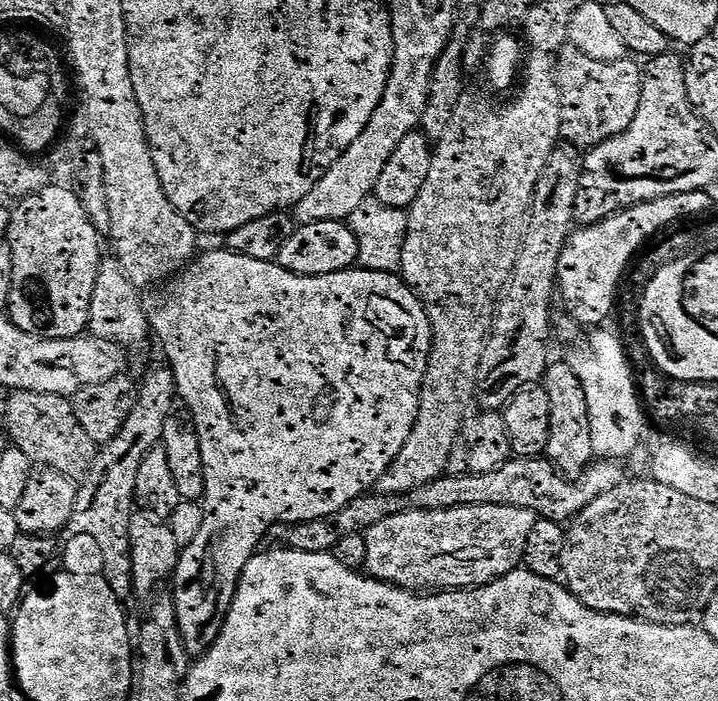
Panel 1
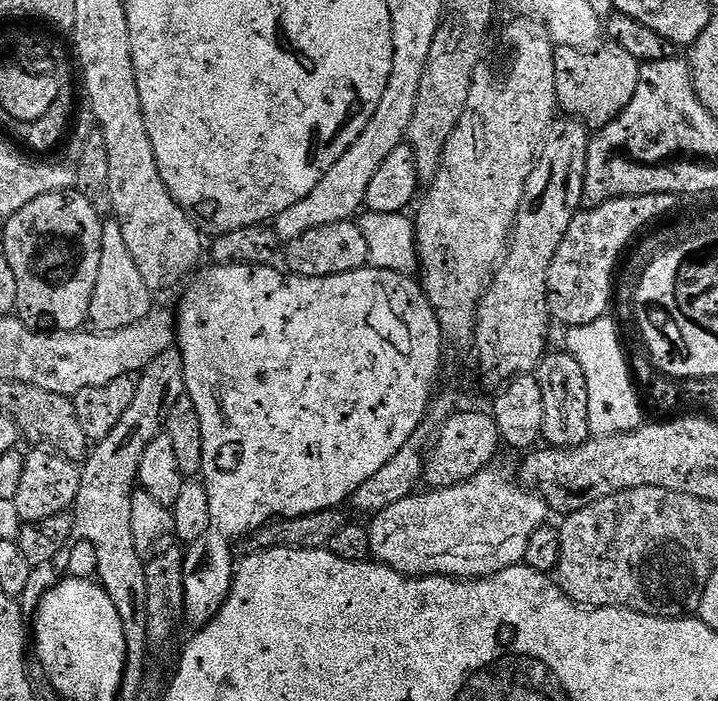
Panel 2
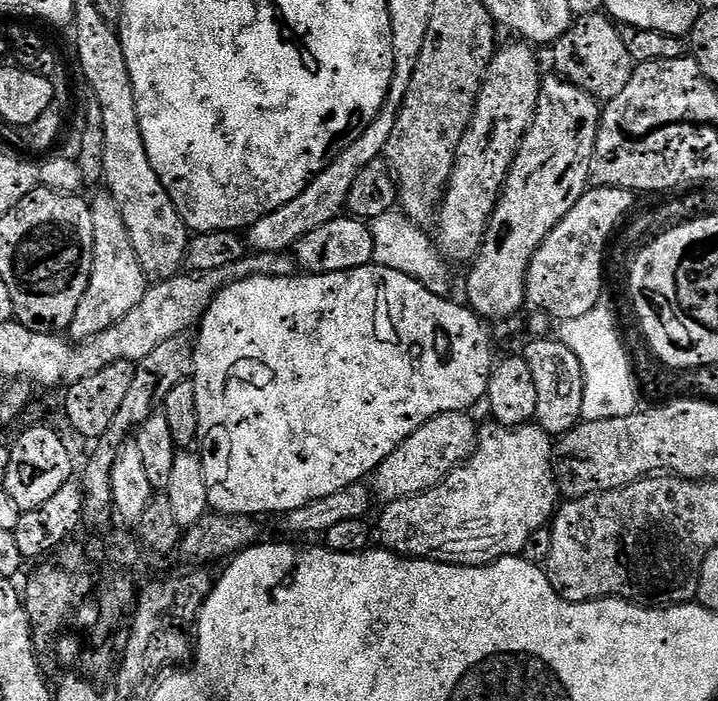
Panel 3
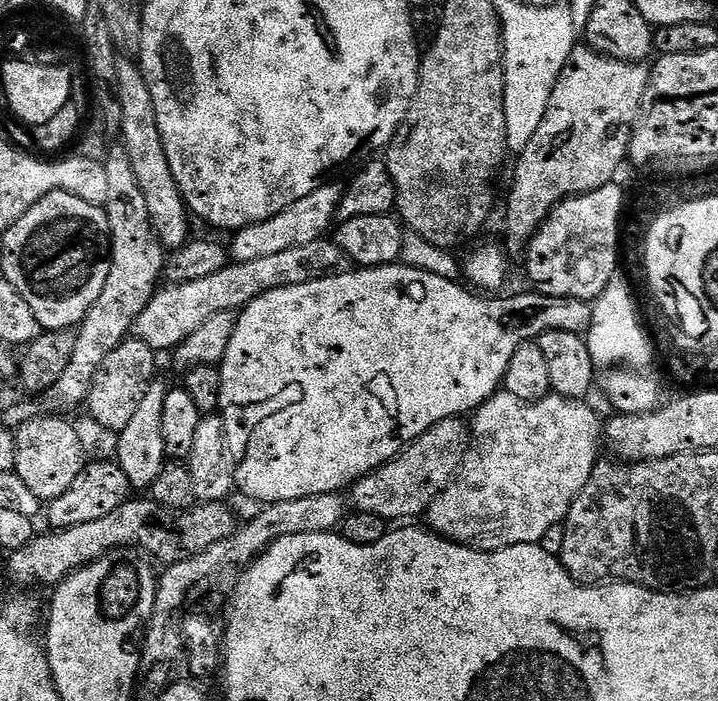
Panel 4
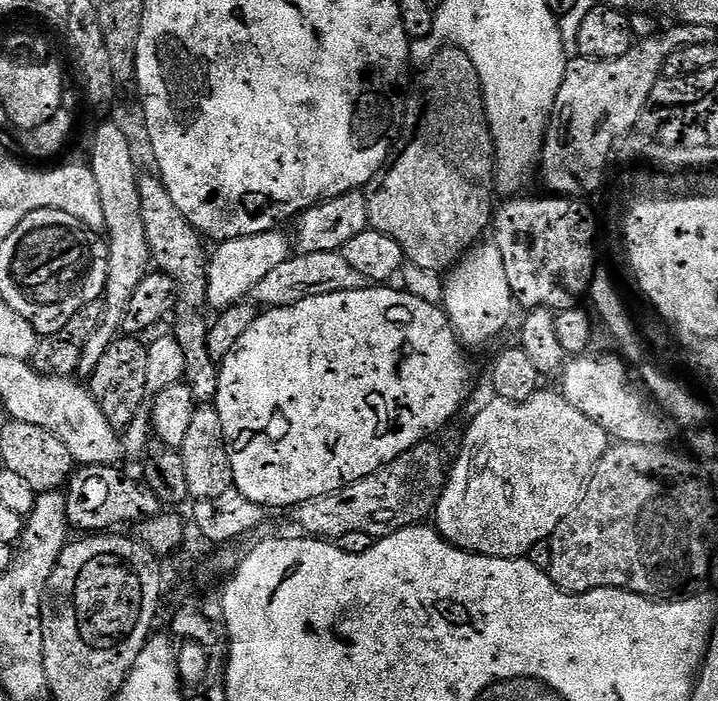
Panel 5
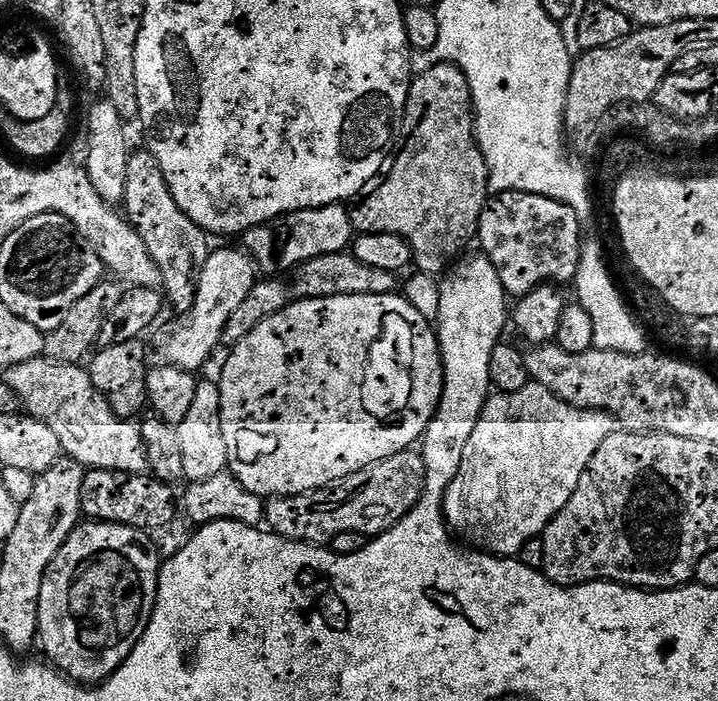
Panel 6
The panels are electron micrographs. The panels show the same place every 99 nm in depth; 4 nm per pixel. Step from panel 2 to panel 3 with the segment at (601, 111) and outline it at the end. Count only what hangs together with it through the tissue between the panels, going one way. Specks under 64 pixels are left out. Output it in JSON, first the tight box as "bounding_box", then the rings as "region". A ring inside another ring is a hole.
{"bounding_box":[555,15,634,94],"region":[[[581,15],[571,30],[560,37],[555,48],[557,62],[564,64],[565,70],[572,72],[568,73],[571,79],[585,89],[612,92],[608,94],[619,94],[627,89],[634,59],[624,44],[621,29],[607,15]]]}

